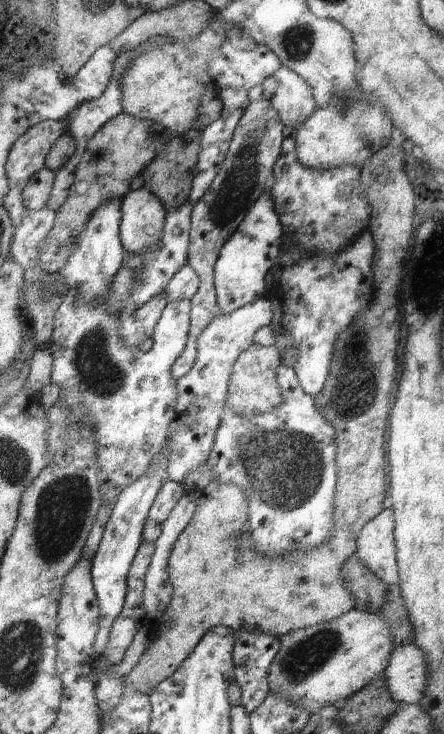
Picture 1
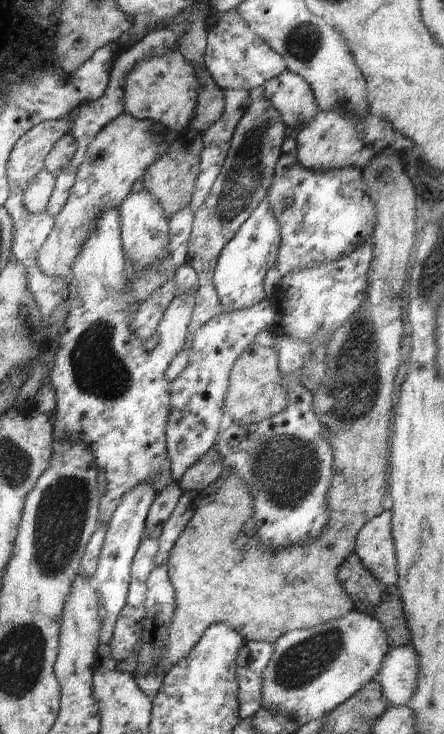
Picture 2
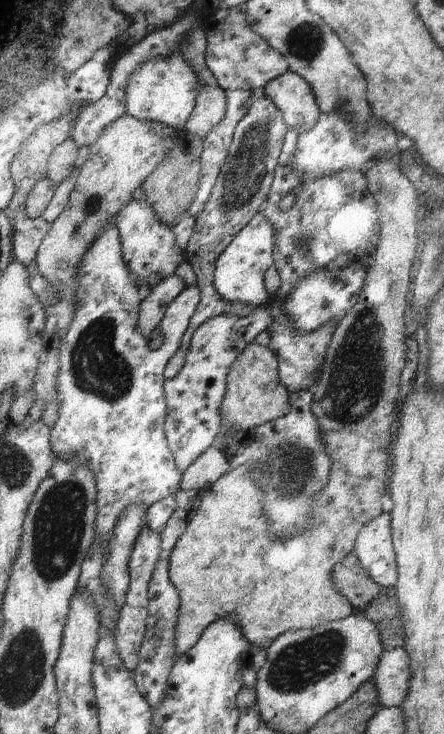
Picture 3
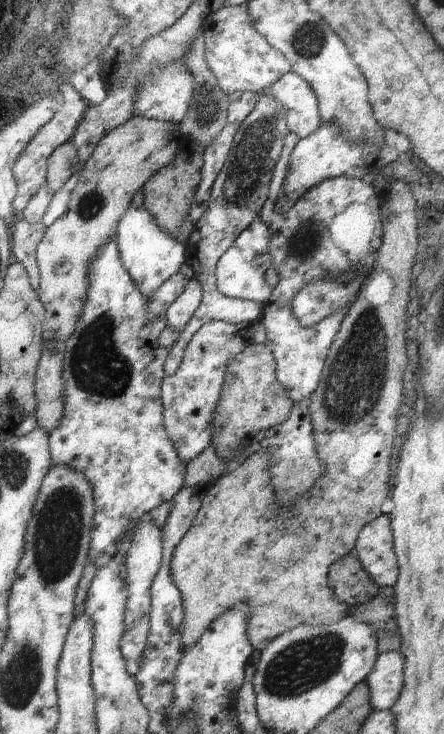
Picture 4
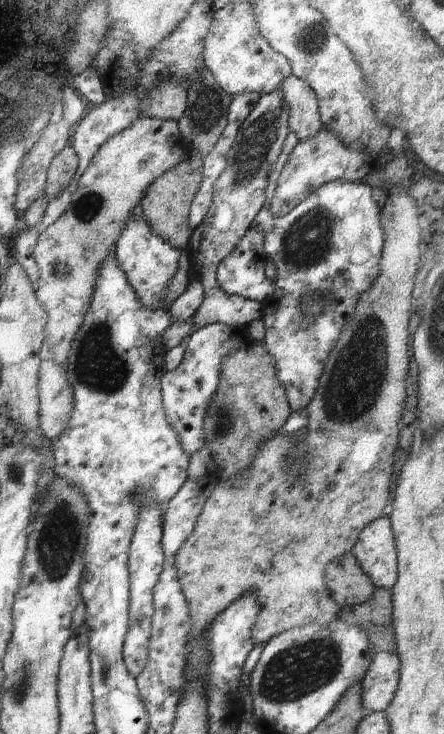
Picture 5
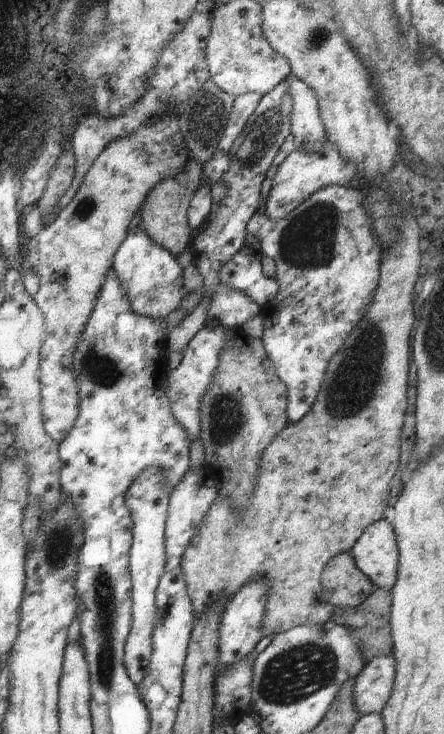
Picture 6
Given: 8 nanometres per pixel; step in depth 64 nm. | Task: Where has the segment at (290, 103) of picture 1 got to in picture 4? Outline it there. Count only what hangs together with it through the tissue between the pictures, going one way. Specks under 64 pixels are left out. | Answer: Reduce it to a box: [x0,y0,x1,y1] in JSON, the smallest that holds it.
[270,74,321,138]

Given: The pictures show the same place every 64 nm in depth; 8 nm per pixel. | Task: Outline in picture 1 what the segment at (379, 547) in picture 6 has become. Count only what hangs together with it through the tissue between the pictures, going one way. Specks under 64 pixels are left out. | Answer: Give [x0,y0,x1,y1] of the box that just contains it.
[356,508,399,585]

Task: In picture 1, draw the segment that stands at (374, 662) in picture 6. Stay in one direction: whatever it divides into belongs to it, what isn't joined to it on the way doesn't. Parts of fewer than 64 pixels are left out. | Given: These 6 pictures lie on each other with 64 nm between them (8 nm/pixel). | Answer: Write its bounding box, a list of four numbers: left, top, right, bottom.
[382,645,426,704]

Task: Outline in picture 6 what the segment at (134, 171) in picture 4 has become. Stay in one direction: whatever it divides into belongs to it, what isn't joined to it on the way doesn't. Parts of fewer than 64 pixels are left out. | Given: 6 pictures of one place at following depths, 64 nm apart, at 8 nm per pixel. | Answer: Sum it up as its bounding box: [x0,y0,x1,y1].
[27,115,190,443]

